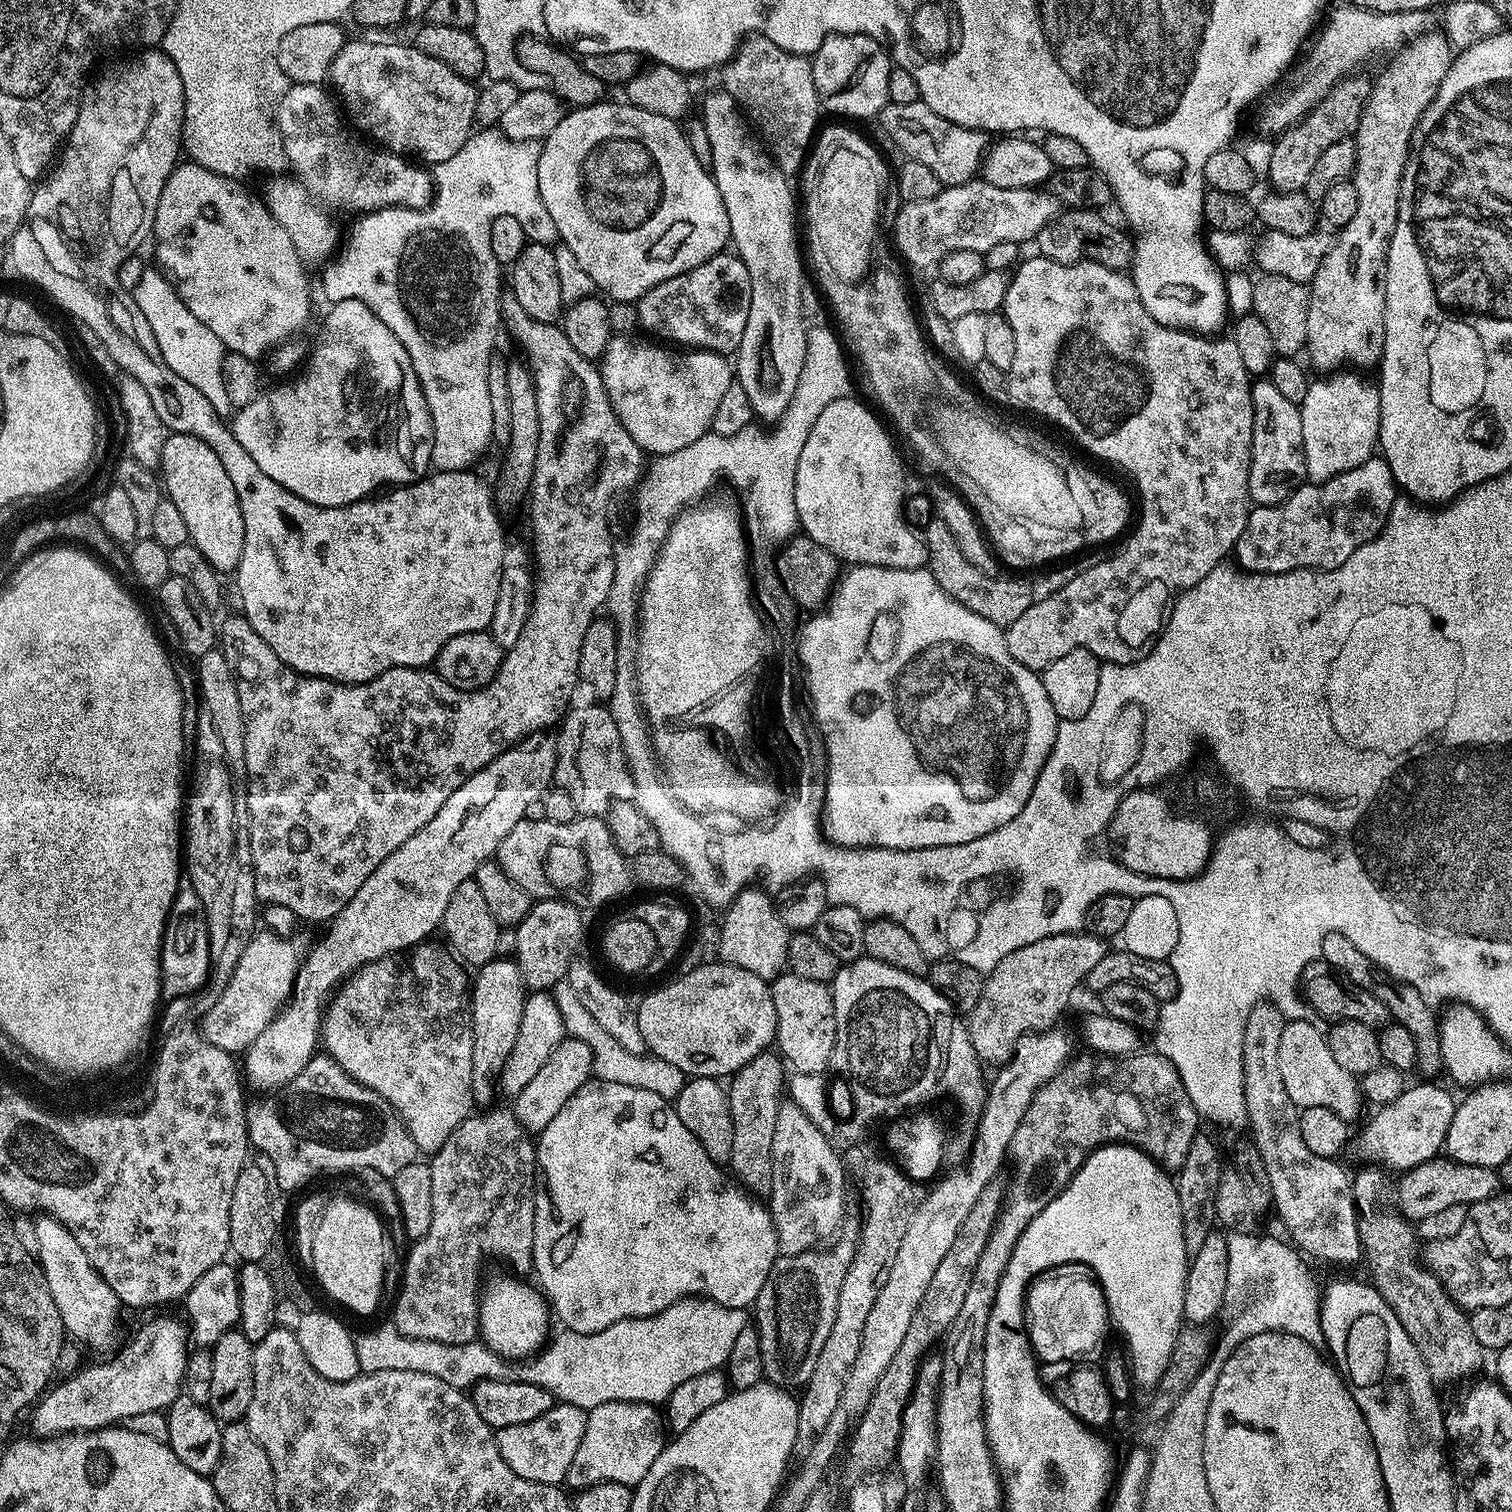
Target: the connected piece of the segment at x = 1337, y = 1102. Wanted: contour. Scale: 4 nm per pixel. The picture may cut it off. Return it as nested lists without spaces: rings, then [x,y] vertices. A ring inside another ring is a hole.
[[[1311,1019],[1287,1021],[1282,1030],[1282,1036],[1278,1038],[1278,1074],[1282,1076],[1282,1086],[1286,1094],[1295,1102],[1297,1108],[1303,1110],[1310,1106],[1326,1106],[1326,1110],[1334,1110],[1343,1120],[1355,1121],[1354,1118],[1360,1112],[1362,1105],[1362,1093],[1357,1077],[1351,1076],[1338,1062],[1334,1062],[1334,1054],[1330,1054],[1327,1035],[1312,1025]]]

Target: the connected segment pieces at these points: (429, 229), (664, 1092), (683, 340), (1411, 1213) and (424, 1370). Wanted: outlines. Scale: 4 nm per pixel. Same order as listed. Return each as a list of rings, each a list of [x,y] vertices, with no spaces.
[[[498,130],[473,131],[467,142],[462,146],[462,150],[458,150],[458,154],[454,154],[454,158],[446,158],[446,162],[437,164],[431,169],[430,175],[434,185],[431,204],[424,208],[405,208],[403,206],[379,208],[376,212],[357,215],[353,219],[356,221],[353,222],[348,237],[345,240],[343,237],[342,247],[323,265],[323,268],[325,267],[324,296],[328,299],[327,303],[329,305],[346,302],[347,300],[357,300],[366,306],[370,306],[370,310],[374,310],[374,314],[378,314],[378,318],[382,318],[382,322],[386,322],[386,326],[390,326],[390,330],[394,330],[394,338],[398,338],[398,342],[402,342],[402,346],[406,346],[406,354],[410,354],[414,374],[418,374],[418,382],[422,386],[422,394],[426,398],[426,406],[430,410],[430,418],[432,419],[431,467],[438,472],[458,472],[471,469],[473,467],[472,463],[487,450],[488,444],[493,443],[490,398],[486,390],[486,374],[488,373],[486,362],[493,359],[494,356],[492,336],[488,333],[488,328],[497,327],[499,329],[502,324],[500,318],[500,298],[502,295],[500,272],[502,272],[502,265],[498,262],[498,258],[494,258],[494,250],[490,250],[490,222],[494,222],[494,218],[509,215],[510,218],[515,218],[521,223],[522,230],[525,231],[528,240],[533,244],[547,244],[550,246],[559,239],[557,227],[546,211],[542,194],[538,194],[540,145],[541,141],[539,140],[514,142],[503,136]]]
[[[567,982],[557,984],[554,995],[558,1002],[558,1010],[562,1010],[565,1033],[571,1039],[581,1040],[586,1042],[586,1046],[590,1046],[592,1067],[599,1079],[606,1082],[622,1082],[626,1086],[650,1090],[665,1098],[674,1098],[679,1094],[682,1086],[686,1083],[686,1076],[682,1070],[678,1070],[678,1067],[671,1065],[670,1062],[660,1060],[656,1055],[639,1056],[618,1046],[618,1042],[614,1042],[614,1038],[610,1038],[610,1034],[606,1034],[606,1030],[602,1030],[602,1026],[598,1026],[598,1022],[594,1022],[594,1018],[590,1018],[586,1006],[582,1006],[582,1002],[578,1002],[574,990]]]
[[[721,254],[702,262],[702,266],[694,266],[686,274],[654,286],[641,300],[635,301],[639,327],[661,336],[656,337],[661,341],[684,344],[676,346],[688,350],[732,354],[740,347],[746,318],[750,318],[751,293],[750,270],[746,270],[739,256]]]
[[[1437,1158],[1410,1169],[1399,1177],[1400,1185],[1394,1188],[1394,1199],[1401,1214],[1415,1222],[1426,1218],[1446,1206],[1471,1206],[1501,1191],[1500,1173],[1495,1168],[1457,1164],[1444,1158]]]
[[[689,1298],[674,1302],[666,1310],[653,1316],[623,1320],[594,1334],[561,1331],[561,1336],[556,1341],[553,1339],[539,1355],[523,1362],[503,1360],[501,1356],[491,1352],[483,1342],[442,1344],[406,1338],[395,1326],[364,1332],[361,1336],[357,1335],[355,1341],[361,1373],[414,1370],[418,1374],[434,1374],[434,1378],[442,1378],[442,1382],[461,1390],[471,1389],[479,1380],[530,1382],[542,1390],[550,1390],[550,1394],[559,1403],[573,1404],[590,1410],[594,1406],[602,1406],[602,1402],[646,1402],[663,1405],[670,1398],[672,1391],[682,1386],[682,1382],[687,1382],[697,1374],[723,1369],[727,1365],[730,1349],[733,1348],[738,1334],[742,1334],[742,1330],[749,1327],[749,1324],[749,1313],[743,1308],[727,1308],[713,1300]]]

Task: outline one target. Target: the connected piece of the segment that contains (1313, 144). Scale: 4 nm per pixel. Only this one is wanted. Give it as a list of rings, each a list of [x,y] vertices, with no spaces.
[[[1353,74],[1340,81],[1318,102],[1314,111],[1309,112],[1304,119],[1297,122],[1292,128],[1281,133],[1273,146],[1270,170],[1267,183],[1277,192],[1299,192],[1306,186],[1310,174],[1314,171],[1314,165],[1318,158],[1326,151],[1333,142],[1347,140],[1355,133],[1360,125],[1360,115],[1364,113],[1364,103],[1368,95],[1372,93],[1373,83],[1360,76]]]

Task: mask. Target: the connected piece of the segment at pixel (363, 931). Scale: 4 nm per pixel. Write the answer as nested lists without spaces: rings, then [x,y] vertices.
[[[533,734],[525,736],[518,744],[512,745],[498,758],[494,758],[478,774],[474,774],[442,805],[442,810],[422,826],[390,858],[386,858],[358,886],[358,894],[346,902],[343,910],[327,925],[328,933],[313,946],[307,949],[306,955],[300,961],[300,969],[292,987],[292,997],[281,1008],[280,1013],[272,1019],[270,1026],[254,1038],[242,1056],[242,1076],[249,1089],[257,1088],[257,1093],[268,1094],[278,1088],[283,1088],[312,1061],[317,1055],[320,1039],[320,1025],[324,1018],[324,1010],[332,999],[337,987],[344,983],[352,973],[362,966],[373,964],[375,960],[391,957],[392,952],[411,950],[427,941],[432,931],[439,929],[444,922],[446,906],[450,906],[450,898],[462,882],[473,879],[478,866],[489,863],[495,857],[498,846],[514,826],[524,819],[527,808],[542,799],[548,791],[556,775],[556,742],[548,734]]]

